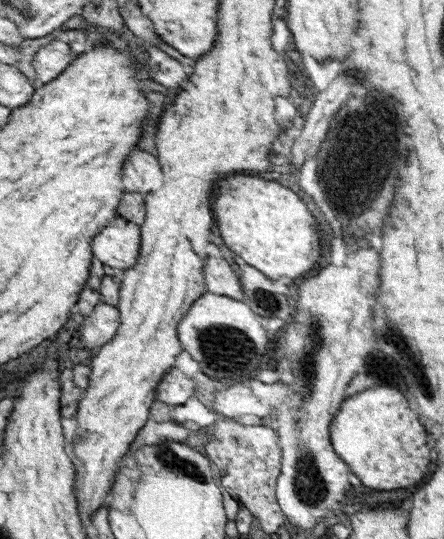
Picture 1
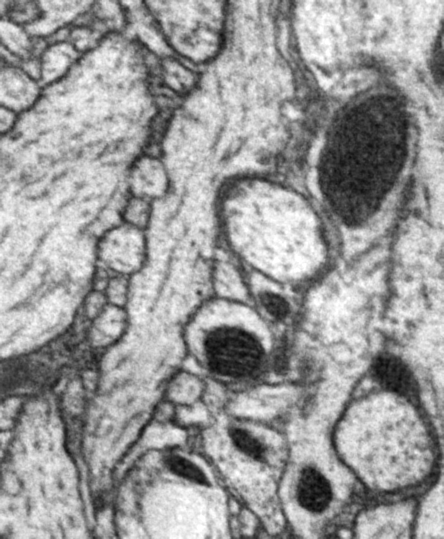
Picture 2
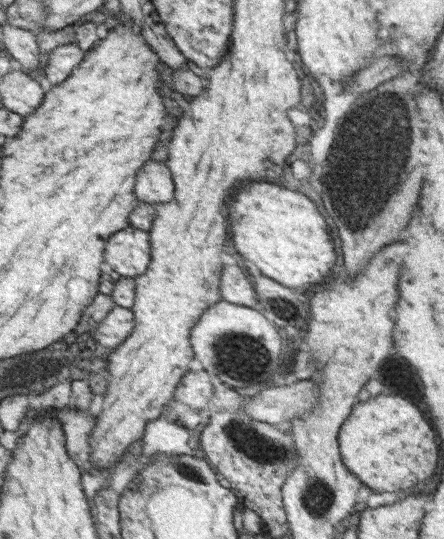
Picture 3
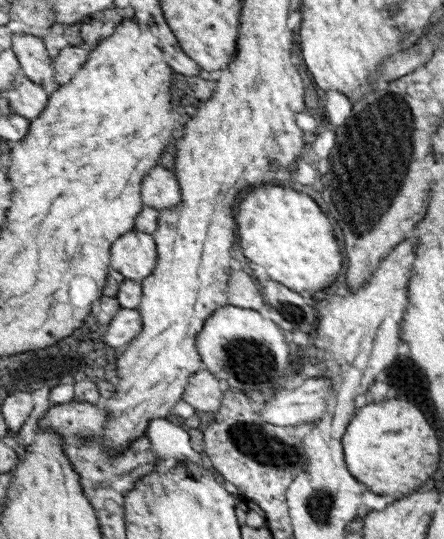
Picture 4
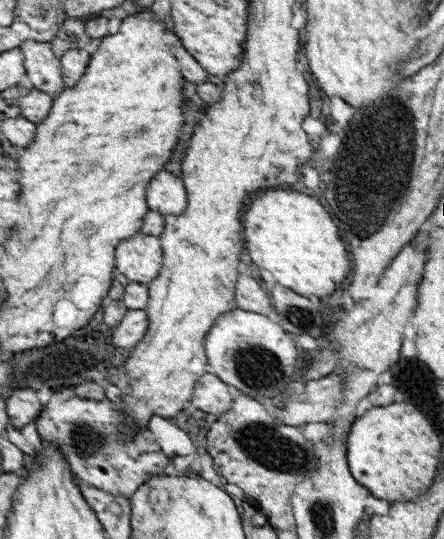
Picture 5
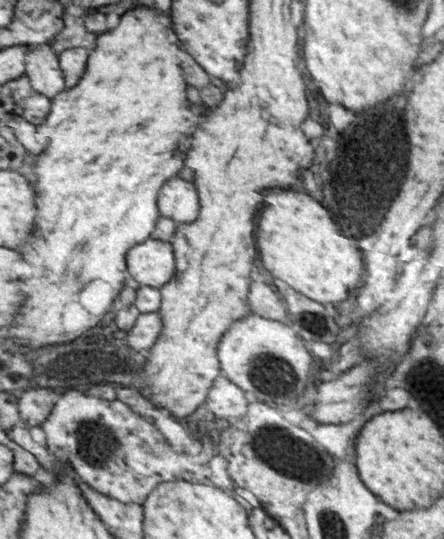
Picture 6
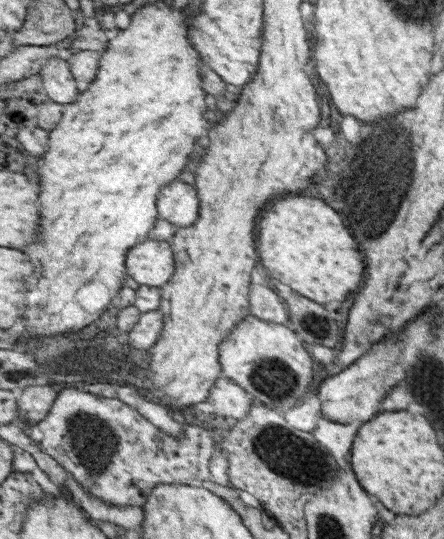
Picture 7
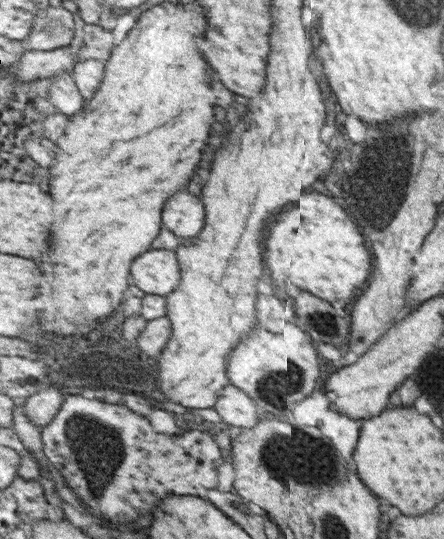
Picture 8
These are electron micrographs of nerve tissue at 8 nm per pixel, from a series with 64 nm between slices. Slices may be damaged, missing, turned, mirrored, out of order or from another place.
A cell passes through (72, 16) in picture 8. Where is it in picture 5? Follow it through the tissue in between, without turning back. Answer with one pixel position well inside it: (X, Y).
(40, 16)

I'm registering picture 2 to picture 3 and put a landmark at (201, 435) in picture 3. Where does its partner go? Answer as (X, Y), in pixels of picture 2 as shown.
(201, 435)

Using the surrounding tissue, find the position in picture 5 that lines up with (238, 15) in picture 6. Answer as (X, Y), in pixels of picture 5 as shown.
(244, 17)

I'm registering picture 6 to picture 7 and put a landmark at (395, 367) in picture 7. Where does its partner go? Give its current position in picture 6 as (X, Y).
(401, 369)

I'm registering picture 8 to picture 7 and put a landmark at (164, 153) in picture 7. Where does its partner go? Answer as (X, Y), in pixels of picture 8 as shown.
(164, 160)

